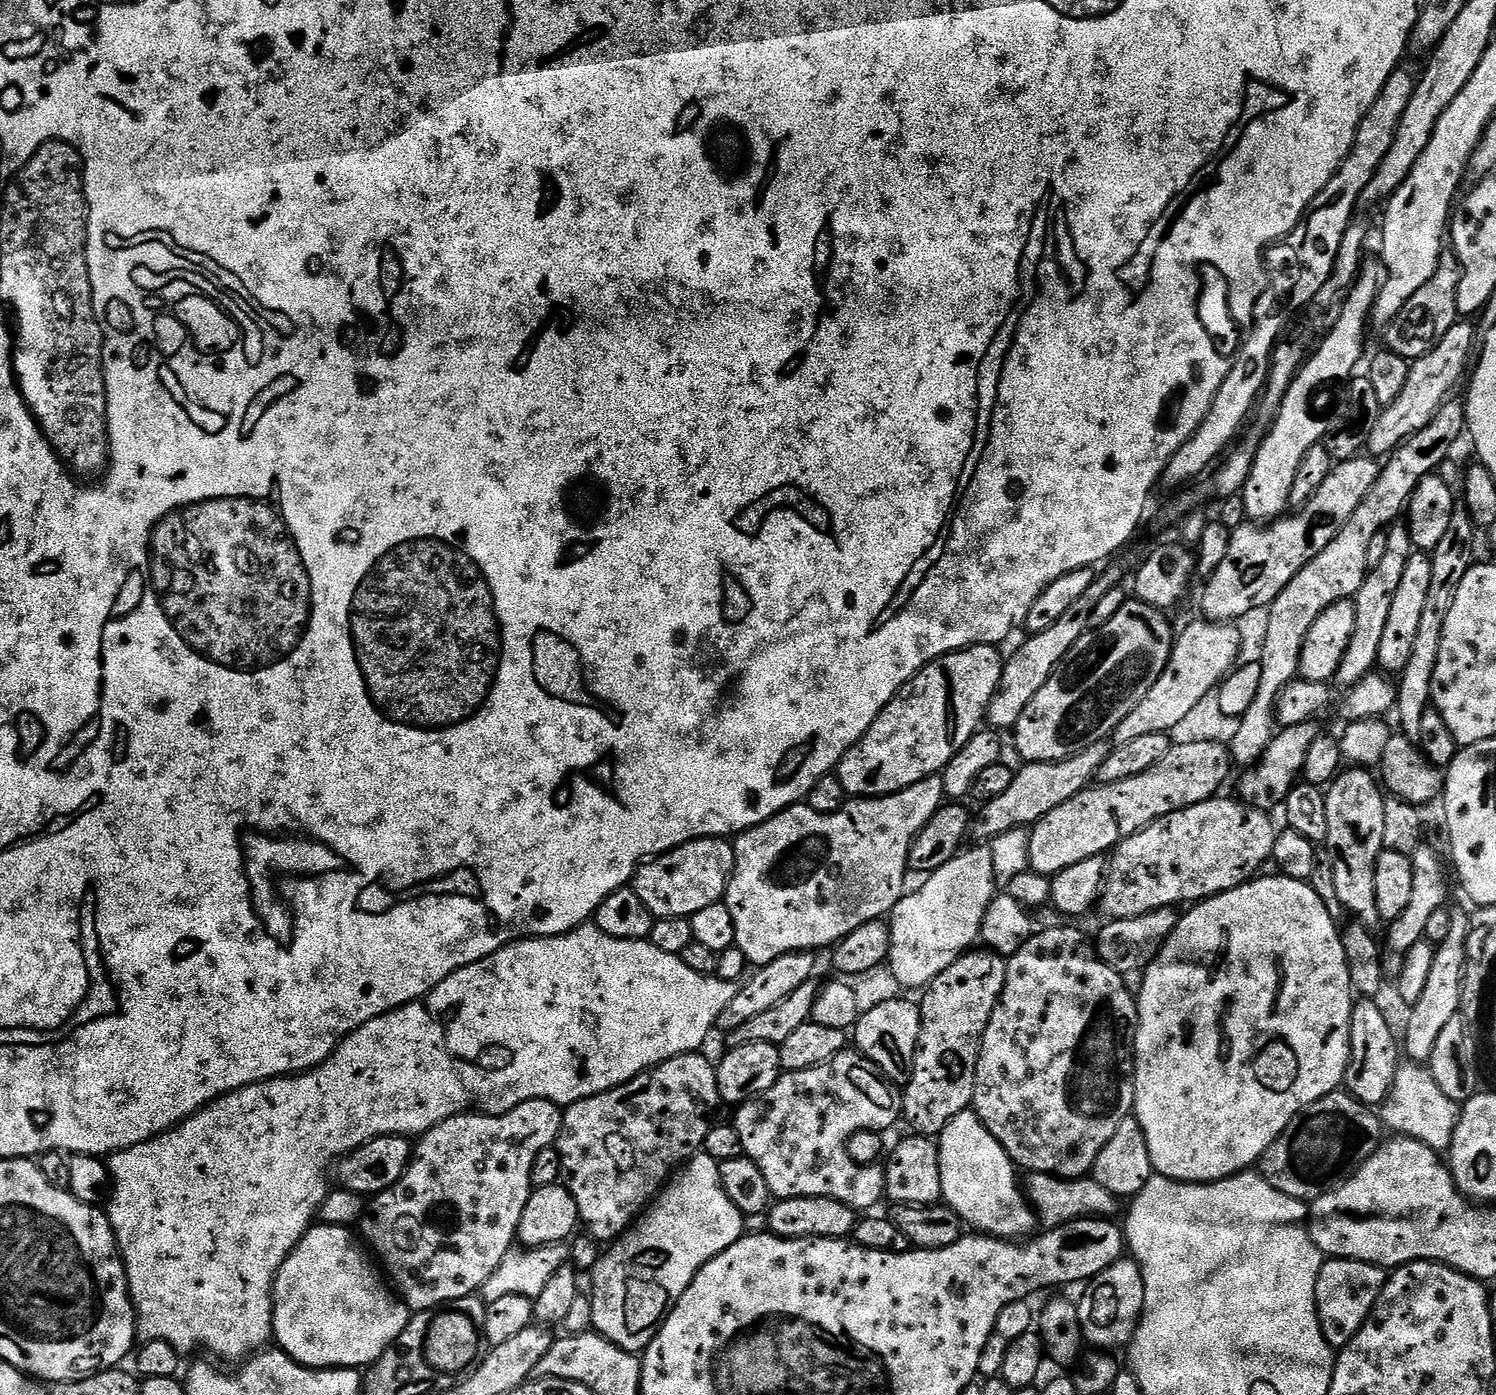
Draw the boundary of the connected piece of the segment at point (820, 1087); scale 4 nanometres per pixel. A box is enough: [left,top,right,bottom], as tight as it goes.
[734,1050,902,1210]

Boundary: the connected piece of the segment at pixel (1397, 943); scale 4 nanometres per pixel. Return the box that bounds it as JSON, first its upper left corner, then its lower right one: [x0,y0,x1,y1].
[1382,842,1448,978]

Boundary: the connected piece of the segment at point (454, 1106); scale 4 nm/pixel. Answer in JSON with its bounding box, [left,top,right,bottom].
[106,922,741,1362]

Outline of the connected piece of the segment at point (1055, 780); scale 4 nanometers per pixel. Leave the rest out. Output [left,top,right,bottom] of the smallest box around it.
[974,742,1110,842]

